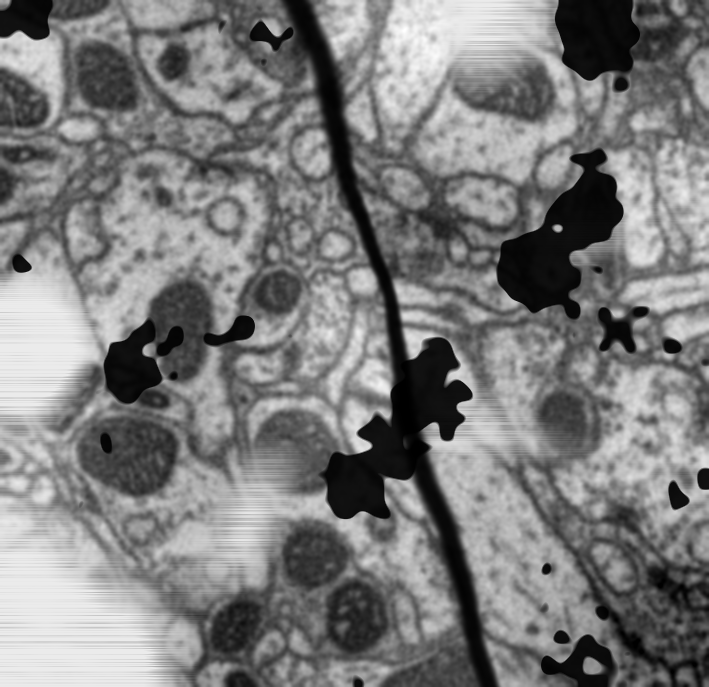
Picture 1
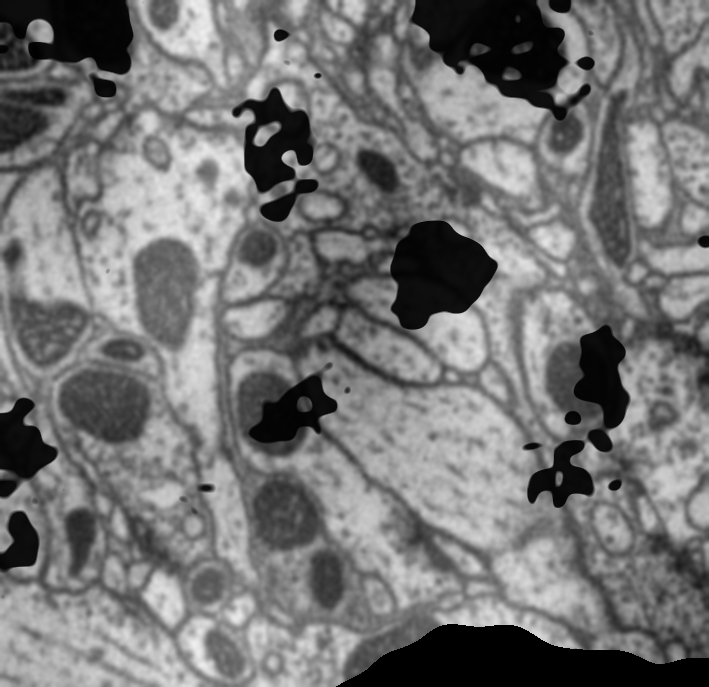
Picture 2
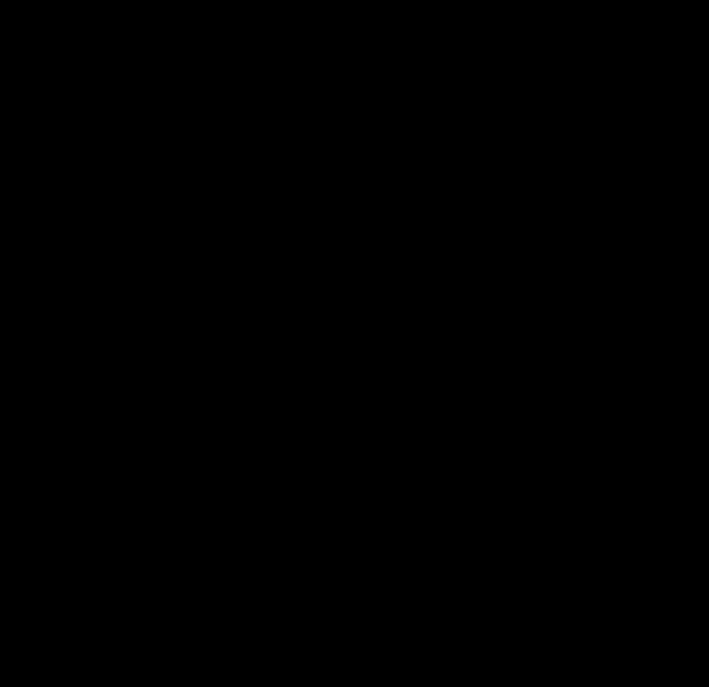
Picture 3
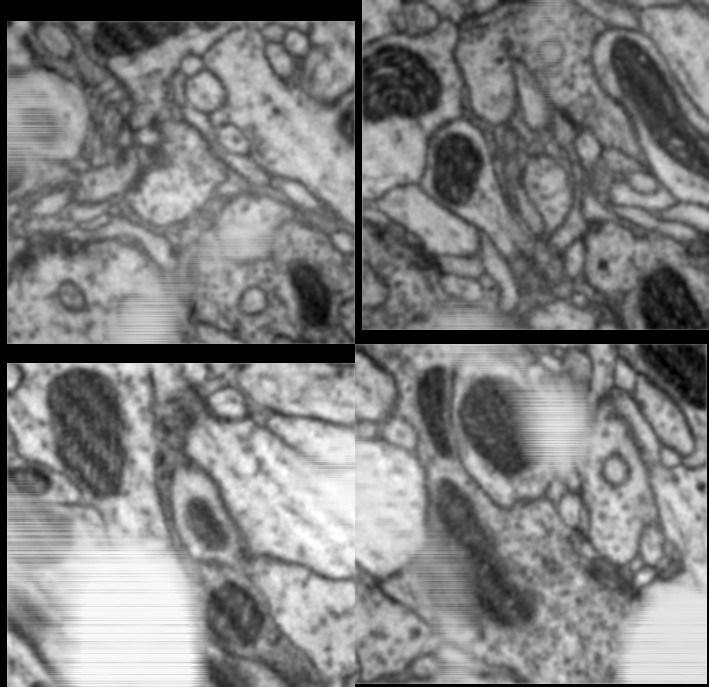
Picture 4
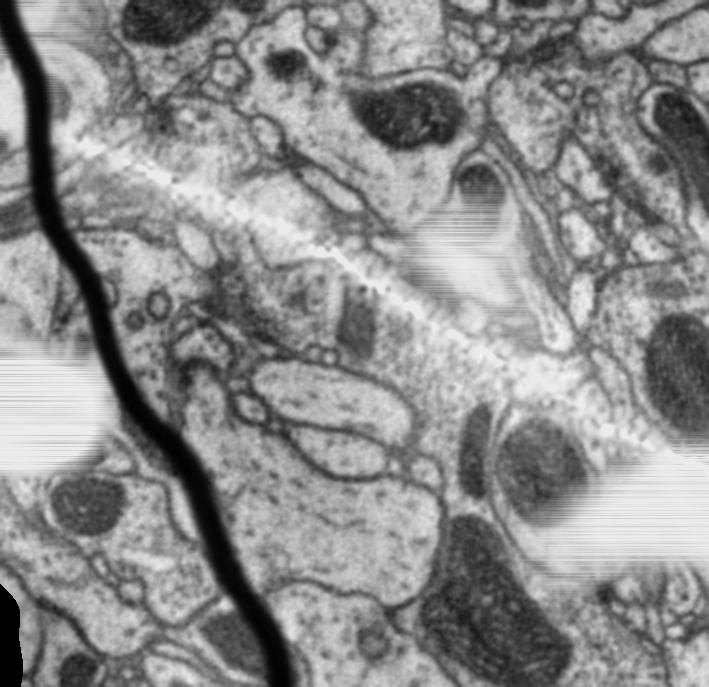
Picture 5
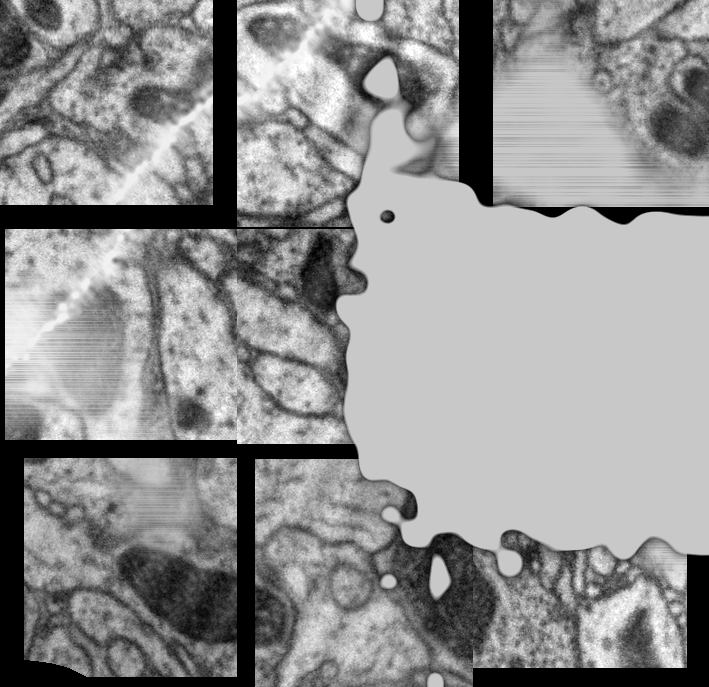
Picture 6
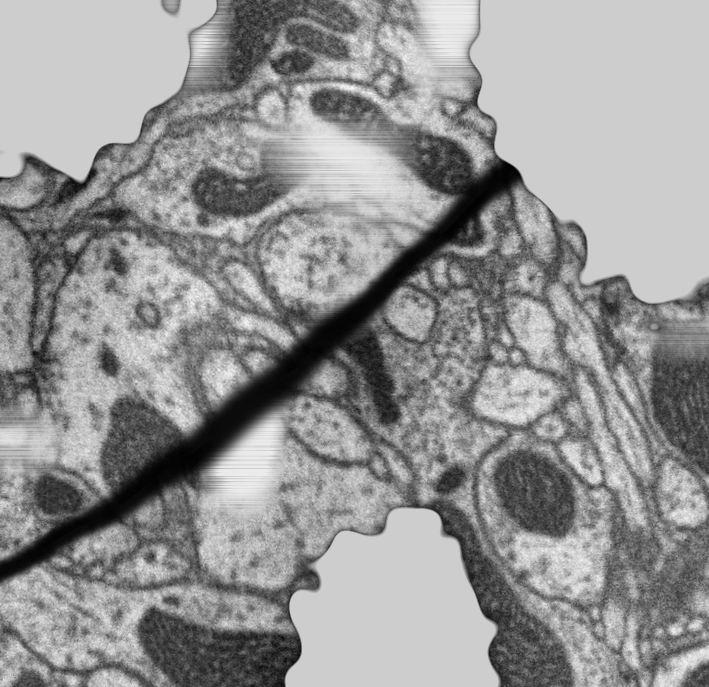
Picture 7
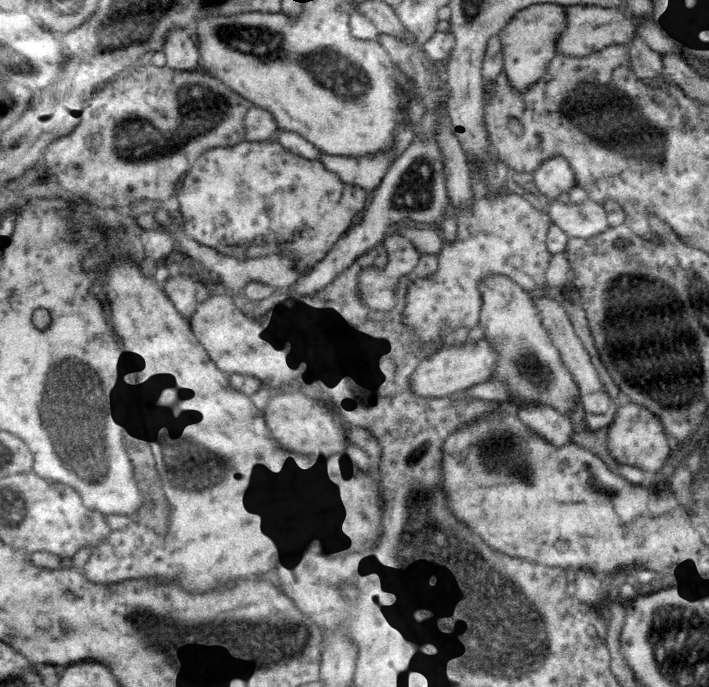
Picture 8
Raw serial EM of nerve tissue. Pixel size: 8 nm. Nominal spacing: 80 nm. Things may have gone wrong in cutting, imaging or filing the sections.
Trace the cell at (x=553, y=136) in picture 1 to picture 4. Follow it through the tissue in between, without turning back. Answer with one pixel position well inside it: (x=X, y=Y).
(x=368, y=121)

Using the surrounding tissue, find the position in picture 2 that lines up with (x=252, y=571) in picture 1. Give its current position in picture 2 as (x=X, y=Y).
(x=229, y=526)

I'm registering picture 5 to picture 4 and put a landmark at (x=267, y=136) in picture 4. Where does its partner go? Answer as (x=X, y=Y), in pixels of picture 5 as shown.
(x=298, y=125)

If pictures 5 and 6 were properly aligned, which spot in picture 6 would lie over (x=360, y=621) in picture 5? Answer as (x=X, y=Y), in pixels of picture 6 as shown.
(x=339, y=569)

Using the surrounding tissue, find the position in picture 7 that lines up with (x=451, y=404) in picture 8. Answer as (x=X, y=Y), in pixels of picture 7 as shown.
(x=482, y=436)

